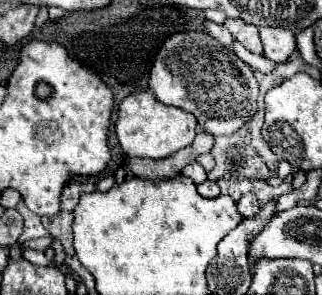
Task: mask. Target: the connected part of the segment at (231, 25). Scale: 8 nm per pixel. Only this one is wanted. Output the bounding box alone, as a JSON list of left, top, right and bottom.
[224,18,262,54]

